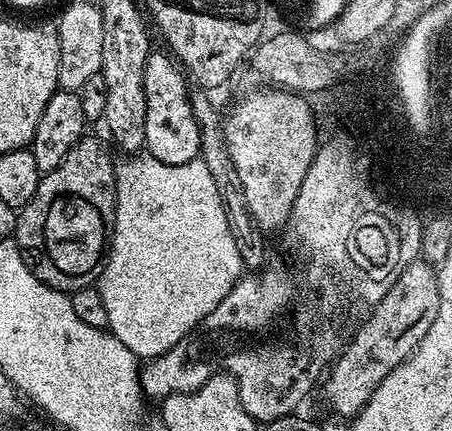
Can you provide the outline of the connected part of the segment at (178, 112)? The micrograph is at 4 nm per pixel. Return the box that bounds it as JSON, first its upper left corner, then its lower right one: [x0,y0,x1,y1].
[144,50,200,164]

